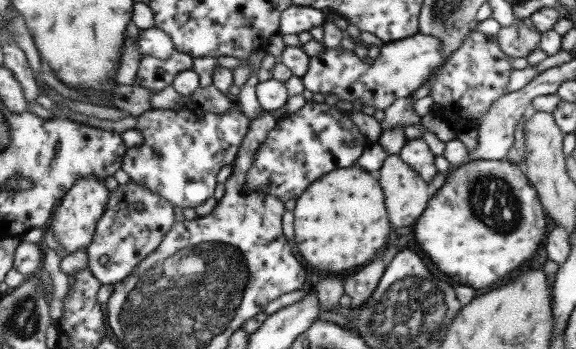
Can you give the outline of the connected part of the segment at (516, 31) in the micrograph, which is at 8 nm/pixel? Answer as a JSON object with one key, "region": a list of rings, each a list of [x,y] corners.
{"region":[[[525,26],[501,27],[496,35],[499,48],[508,57],[526,57],[529,51],[534,51],[540,41],[539,31]]]}

